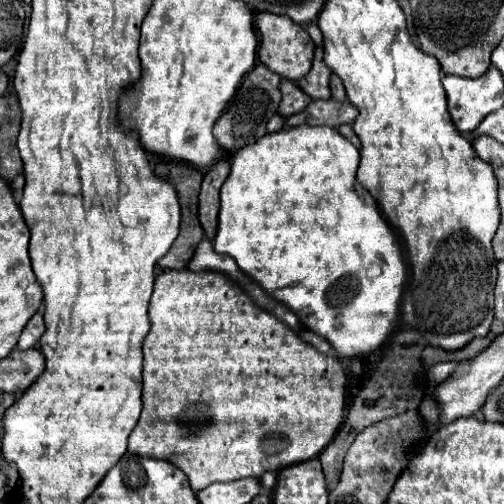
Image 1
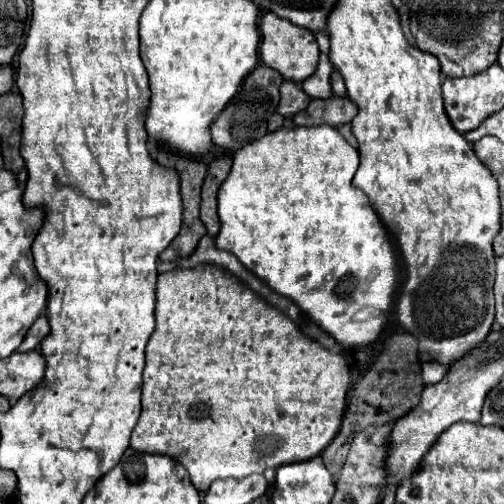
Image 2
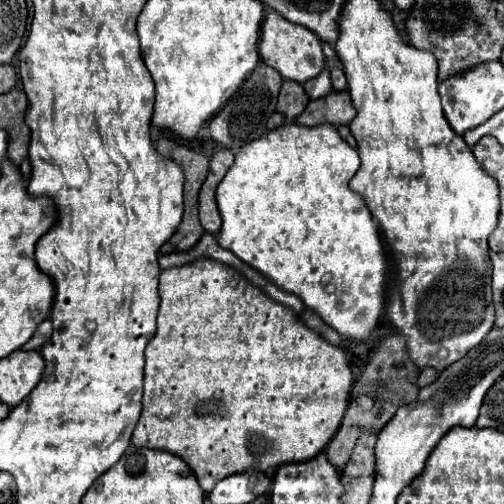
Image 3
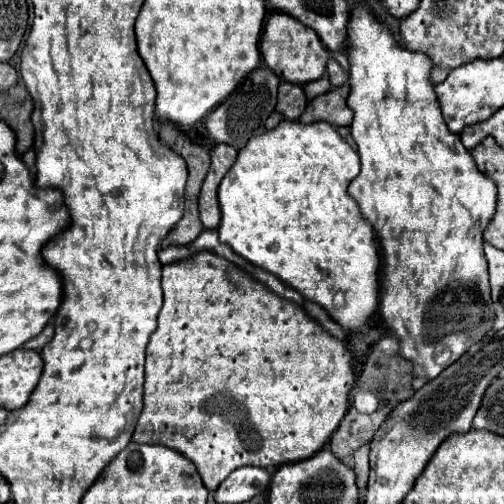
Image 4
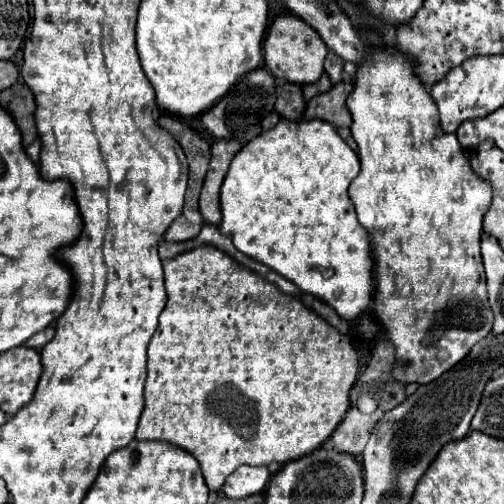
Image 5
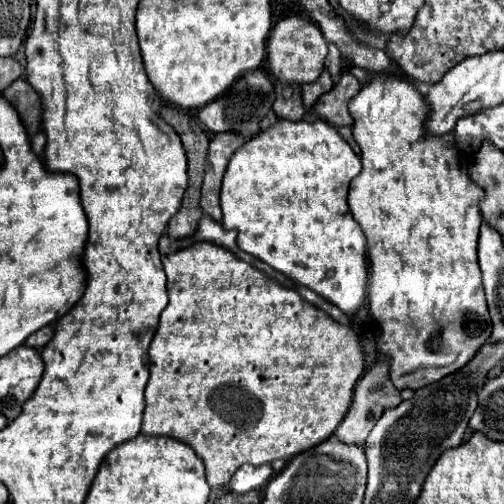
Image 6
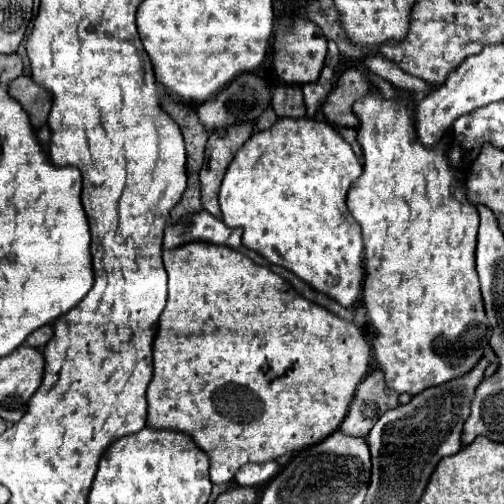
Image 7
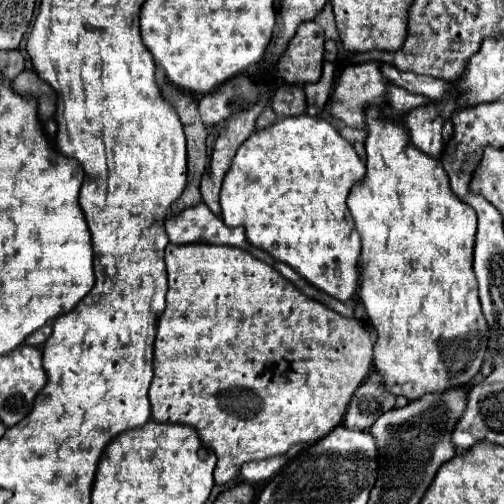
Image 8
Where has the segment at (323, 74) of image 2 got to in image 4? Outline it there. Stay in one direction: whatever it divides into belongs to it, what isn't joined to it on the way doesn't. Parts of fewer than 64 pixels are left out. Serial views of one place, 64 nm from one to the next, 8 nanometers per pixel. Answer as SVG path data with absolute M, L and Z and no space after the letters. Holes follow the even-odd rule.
M324 74L320 80L308 82L308 84L304 84L302 88L304 88L304 92L306 92L306 98L312 100L312 98L328 92L328 88L332 88L332 86L330 86L330 80L328 80L328 74Z

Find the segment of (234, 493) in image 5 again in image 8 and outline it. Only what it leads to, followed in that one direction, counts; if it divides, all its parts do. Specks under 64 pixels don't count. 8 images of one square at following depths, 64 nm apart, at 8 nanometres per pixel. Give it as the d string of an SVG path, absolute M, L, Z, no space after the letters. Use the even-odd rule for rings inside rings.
M286 454L272 456L268 460L258 460L258 462L244 464L240 474L246 482L264 482L264 480L272 478L284 464L286 464Z

